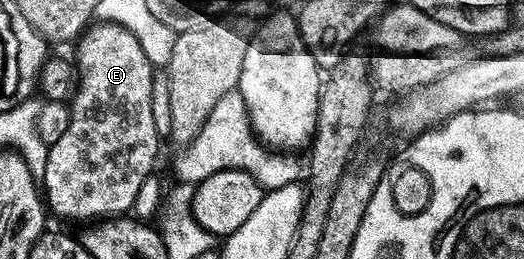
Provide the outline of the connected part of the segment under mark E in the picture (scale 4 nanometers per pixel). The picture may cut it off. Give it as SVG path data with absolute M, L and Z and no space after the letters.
M103 21L89 24L82 36L75 42L76 57L74 56L74 69L78 74L78 84L70 97L71 117L69 127L62 137L53 145L48 146L48 158L46 159L45 175L42 180L42 189L46 194L46 205L60 217L68 221L84 221L80 223L95 223L106 217L118 217L135 210L138 191L147 177L153 176L152 168L156 165L156 156L160 153L162 138L154 127L154 111L150 111L150 95L152 94L152 79L154 76L153 63L143 53L142 45L127 27L116 25L112 21Z

